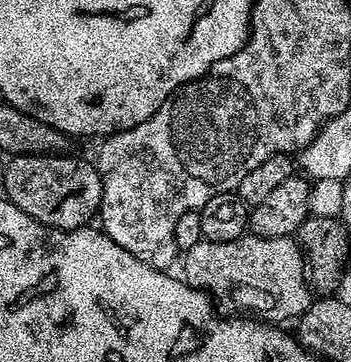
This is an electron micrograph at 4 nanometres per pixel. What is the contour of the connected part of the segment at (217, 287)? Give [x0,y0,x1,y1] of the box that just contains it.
[181,234,313,322]

